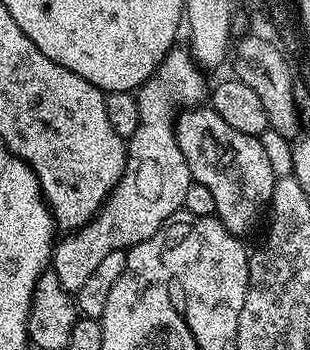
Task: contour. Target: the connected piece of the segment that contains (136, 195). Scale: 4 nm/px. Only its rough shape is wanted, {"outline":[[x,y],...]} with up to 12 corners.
{"outline":[[174,46],[136,89],[125,169],[89,223],[56,241],[51,270],[83,290],[184,209],[176,122],[206,73]]}

